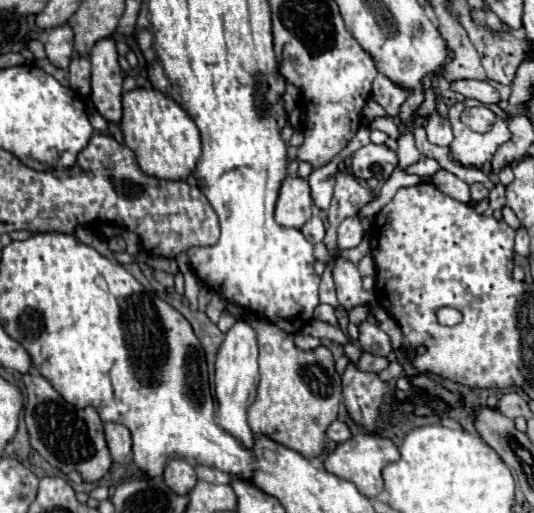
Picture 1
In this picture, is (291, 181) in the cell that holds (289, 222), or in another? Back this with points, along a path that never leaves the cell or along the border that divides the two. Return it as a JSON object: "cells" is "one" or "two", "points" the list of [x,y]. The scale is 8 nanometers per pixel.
{"cells":"one","points":[[285,218],[287,185]]}

